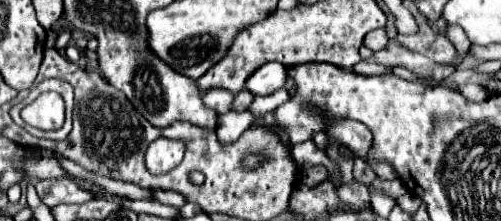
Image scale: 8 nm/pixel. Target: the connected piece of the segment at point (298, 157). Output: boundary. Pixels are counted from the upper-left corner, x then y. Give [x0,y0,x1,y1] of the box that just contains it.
[290,140,338,176]

